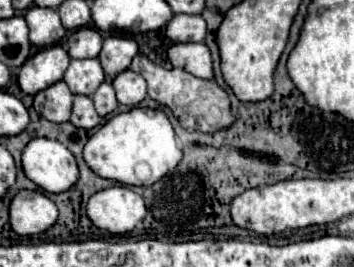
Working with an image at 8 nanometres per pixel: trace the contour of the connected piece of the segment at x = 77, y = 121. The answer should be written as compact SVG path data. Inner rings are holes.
M74 96L74 108L72 108L70 122L76 128L84 128L84 130L92 130L102 122L102 118L94 110L90 96Z

